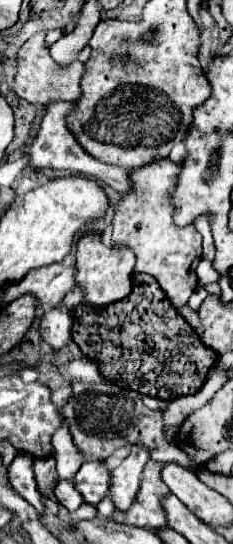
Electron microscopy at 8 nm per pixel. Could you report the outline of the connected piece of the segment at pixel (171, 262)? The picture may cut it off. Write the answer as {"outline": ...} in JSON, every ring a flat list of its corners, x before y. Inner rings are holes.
{"outline":[[159,158,159,162,151,162,139,170,131,172,131,180,135,182,135,190,117,204,113,218,113,244,127,246,133,250,137,264,135,272,145,272,157,278,161,290,167,294,175,308,187,304,189,296,197,288,195,268,201,260,201,234,195,226,187,226,183,230,175,228,171,222,173,206,171,206,171,190,175,188,175,178,179,174,179,166,169,158],[159,262,167,264,165,274,159,270]]}

